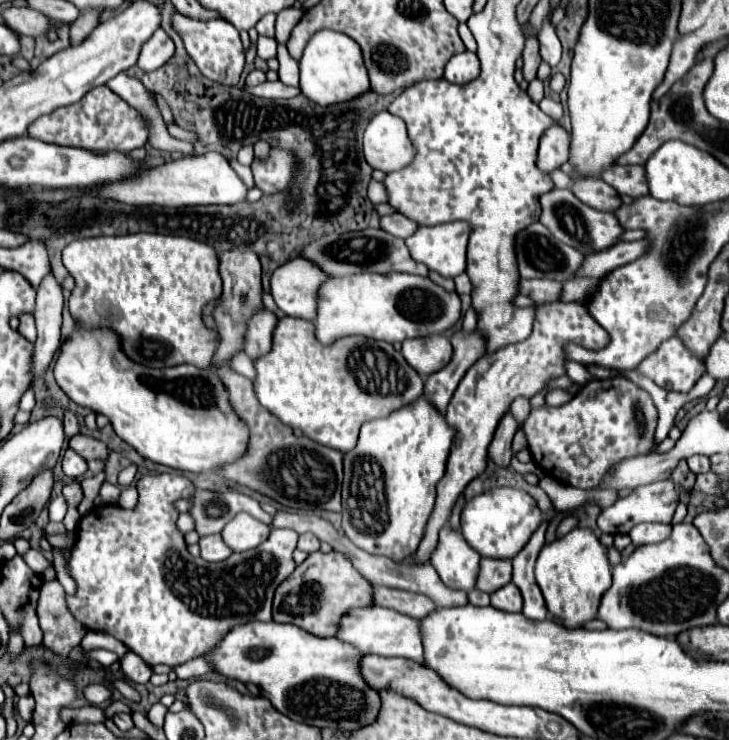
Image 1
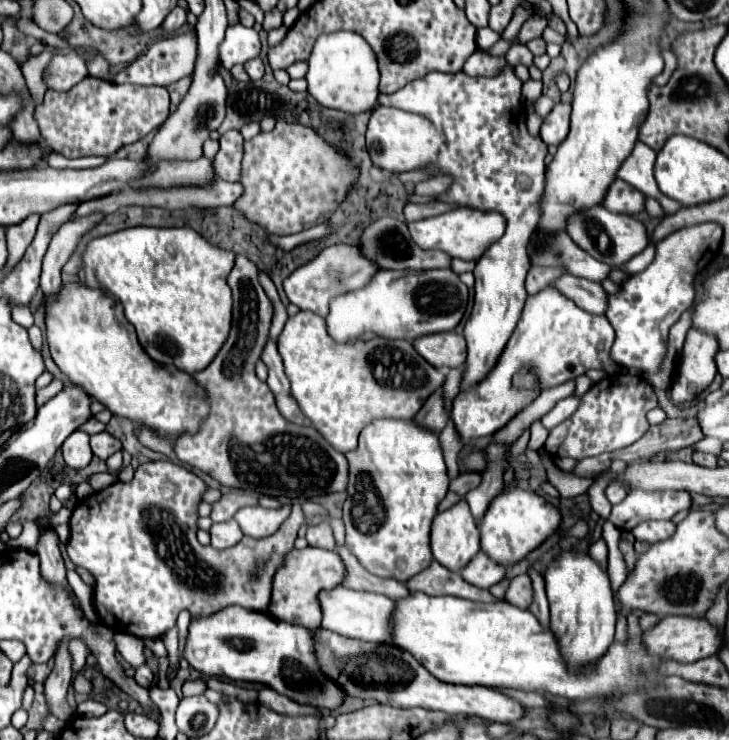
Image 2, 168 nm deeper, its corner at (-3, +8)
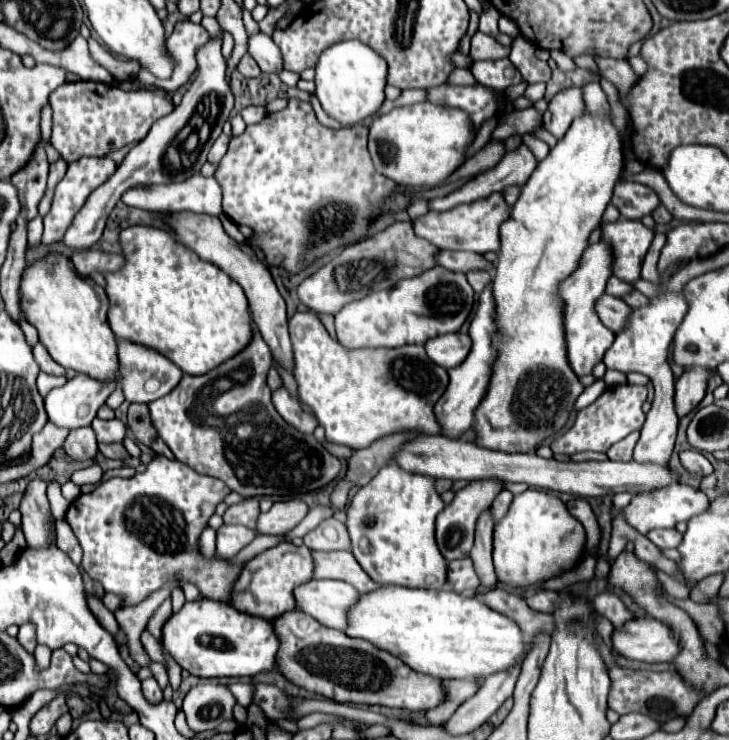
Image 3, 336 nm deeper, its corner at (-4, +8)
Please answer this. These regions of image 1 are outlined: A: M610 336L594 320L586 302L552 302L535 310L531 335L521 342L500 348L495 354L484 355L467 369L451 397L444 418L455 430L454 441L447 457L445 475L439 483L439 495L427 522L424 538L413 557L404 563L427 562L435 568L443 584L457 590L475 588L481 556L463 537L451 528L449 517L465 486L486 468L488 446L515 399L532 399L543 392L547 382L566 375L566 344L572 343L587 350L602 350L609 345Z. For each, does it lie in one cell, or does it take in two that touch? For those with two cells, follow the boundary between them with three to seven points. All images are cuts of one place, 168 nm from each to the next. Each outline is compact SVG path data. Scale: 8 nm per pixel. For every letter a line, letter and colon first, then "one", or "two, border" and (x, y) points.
A: two, border (448, 522), (438, 531), (436, 543), (428, 557), (429, 560)

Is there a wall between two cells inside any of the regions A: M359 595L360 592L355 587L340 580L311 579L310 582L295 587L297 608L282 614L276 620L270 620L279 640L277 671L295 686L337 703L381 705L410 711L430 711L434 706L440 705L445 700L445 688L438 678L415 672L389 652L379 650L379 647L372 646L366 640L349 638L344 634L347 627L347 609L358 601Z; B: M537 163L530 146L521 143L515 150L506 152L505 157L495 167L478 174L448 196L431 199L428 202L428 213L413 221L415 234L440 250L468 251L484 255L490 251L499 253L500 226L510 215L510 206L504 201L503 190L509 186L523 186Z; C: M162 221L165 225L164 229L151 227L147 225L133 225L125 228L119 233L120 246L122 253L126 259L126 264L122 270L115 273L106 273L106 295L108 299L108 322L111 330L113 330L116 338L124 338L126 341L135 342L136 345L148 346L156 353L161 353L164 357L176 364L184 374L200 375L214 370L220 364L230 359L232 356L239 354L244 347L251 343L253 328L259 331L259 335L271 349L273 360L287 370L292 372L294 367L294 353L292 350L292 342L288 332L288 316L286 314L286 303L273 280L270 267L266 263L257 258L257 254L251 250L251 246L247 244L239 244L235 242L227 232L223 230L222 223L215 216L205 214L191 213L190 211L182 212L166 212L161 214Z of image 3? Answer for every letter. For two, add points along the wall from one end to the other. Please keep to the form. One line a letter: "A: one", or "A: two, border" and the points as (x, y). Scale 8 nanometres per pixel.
A: two, border (297, 609), (314, 617), (323, 625), (343, 631)
B: two, border (502, 191), (494, 191), (485, 197), (469, 203), (453, 205), (448, 209), (429, 210)
C: two, border (165, 228), (176, 241), (190, 249), (199, 258), (217, 265), (244, 291), (253, 327)

